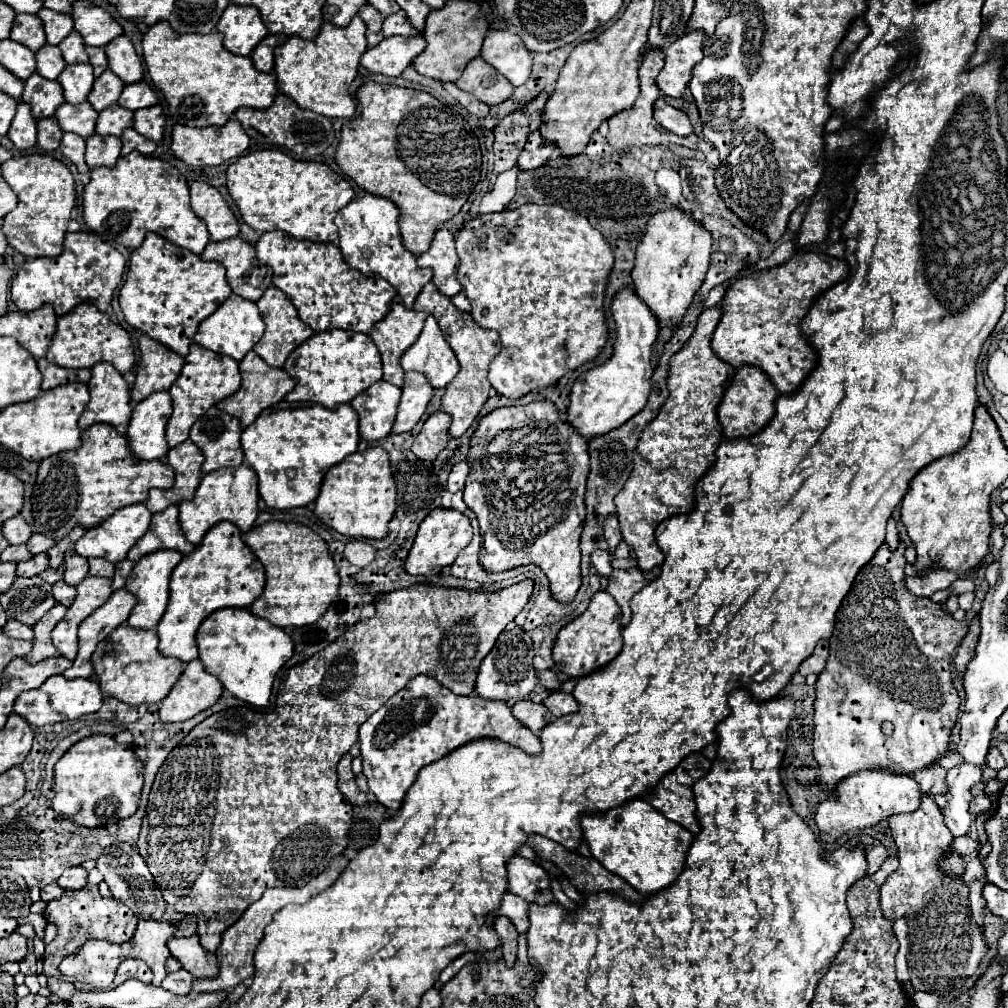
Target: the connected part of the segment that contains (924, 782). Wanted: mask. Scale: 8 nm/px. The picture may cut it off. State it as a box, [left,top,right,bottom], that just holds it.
[913,764,947,796]

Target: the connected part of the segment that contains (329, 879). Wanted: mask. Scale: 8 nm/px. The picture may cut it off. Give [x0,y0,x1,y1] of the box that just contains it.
[193,854,347,992]

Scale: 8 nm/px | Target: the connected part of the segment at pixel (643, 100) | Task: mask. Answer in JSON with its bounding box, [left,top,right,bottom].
[607,50,713,154]

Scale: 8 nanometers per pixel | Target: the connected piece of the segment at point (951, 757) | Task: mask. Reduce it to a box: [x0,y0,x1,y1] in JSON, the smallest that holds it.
[939,750,962,771]

